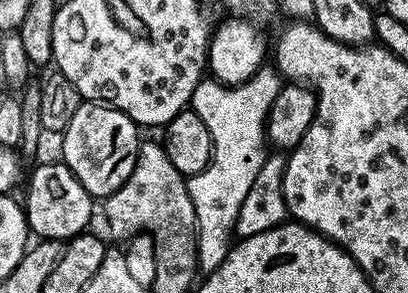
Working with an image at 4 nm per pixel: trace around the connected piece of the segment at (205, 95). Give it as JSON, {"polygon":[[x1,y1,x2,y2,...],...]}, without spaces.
{"polygon":[[262,67,241,85,201,79,194,91,190,108,210,127,212,136,212,162,198,175,187,178,196,208,196,259,201,274,213,273,234,244,236,220,266,158,268,112,281,84,275,68]]}

